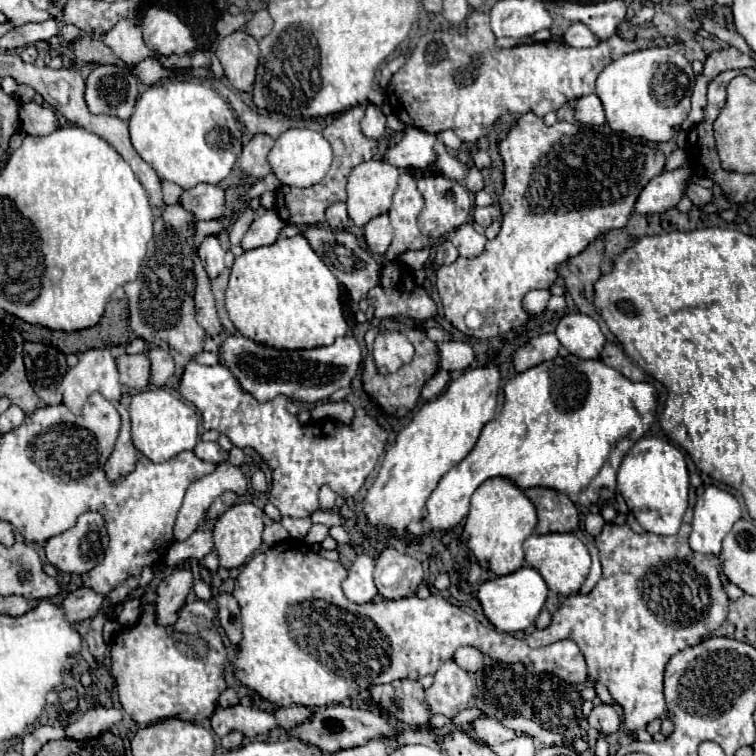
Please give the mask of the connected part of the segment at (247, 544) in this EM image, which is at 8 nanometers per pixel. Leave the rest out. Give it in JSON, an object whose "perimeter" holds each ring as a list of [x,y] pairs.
{"perimeter":[[[238,503],[230,507],[226,513],[222,513],[214,525],[214,549],[218,551],[220,565],[226,569],[240,567],[246,563],[248,557],[252,557],[260,545],[262,545],[262,531],[264,531],[264,511],[256,507],[254,503]]]}

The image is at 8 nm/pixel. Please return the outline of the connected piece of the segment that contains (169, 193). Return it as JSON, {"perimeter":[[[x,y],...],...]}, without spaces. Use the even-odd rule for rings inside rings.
{"perimeter":[[[162,181],[162,193],[164,193],[166,205],[180,205],[180,197],[182,197],[184,189],[170,181]]]}

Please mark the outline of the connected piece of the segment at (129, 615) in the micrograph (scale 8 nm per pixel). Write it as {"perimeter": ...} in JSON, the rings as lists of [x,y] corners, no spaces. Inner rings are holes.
{"perimeter":[[[132,599],[132,601],[128,601],[128,603],[124,605],[124,609],[120,611],[118,623],[120,623],[122,627],[134,625],[134,623],[138,621],[140,613],[142,613],[142,601],[140,601],[140,599]]]}

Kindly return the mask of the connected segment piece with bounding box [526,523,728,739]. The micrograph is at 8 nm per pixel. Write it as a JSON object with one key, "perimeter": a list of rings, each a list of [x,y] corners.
{"perimeter":[[[606,523],[596,537],[596,547],[602,563],[602,577],[588,595],[568,595],[562,607],[552,615],[552,623],[546,629],[536,629],[528,637],[530,647],[544,647],[564,639],[574,641],[588,665],[588,675],[608,687],[612,699],[624,711],[624,731],[636,739],[640,729],[658,719],[666,705],[662,695],[662,677],[668,659],[690,647],[698,645],[708,633],[718,629],[728,617],[728,595],[720,581],[720,559],[716,555],[694,553],[688,547],[688,535],[692,525],[684,523],[678,535],[638,535],[628,525]]]}

